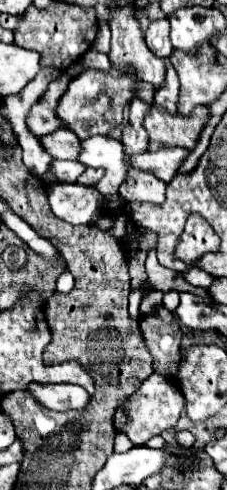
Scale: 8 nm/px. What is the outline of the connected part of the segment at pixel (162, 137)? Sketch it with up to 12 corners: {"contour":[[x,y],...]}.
{"contour":[[151,103],[143,121],[149,149],[191,151],[207,119],[207,107],[169,115]]}

